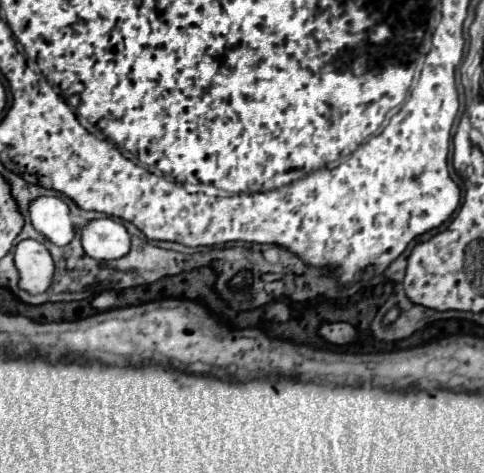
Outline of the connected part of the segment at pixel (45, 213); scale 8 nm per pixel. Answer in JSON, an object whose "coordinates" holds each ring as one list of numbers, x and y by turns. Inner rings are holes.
{"coordinates":[[39,197,31,203,31,221,51,243,67,245,75,235,71,211,59,197]]}

